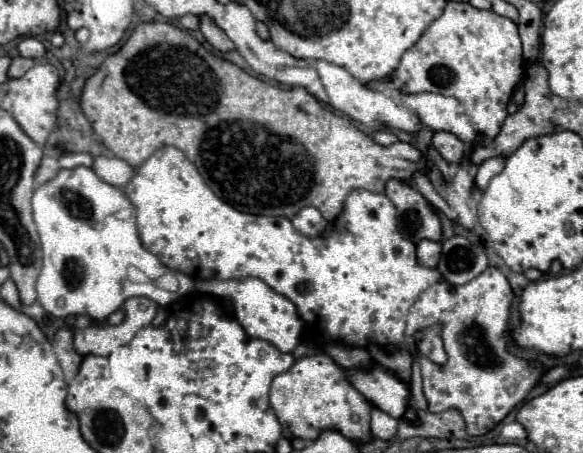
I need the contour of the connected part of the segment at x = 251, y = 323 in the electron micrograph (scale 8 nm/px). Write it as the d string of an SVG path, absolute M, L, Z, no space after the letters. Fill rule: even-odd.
M248 277L242 281L214 281L214 279L196 281L196 291L210 293L214 297L228 297L232 301L232 307L236 309L238 323L242 325L246 335L250 335L252 339L264 339L264 341L272 343L274 347L278 347L282 353L290 353L300 343L304 323L296 315L294 305L286 297L272 291L260 279Z

